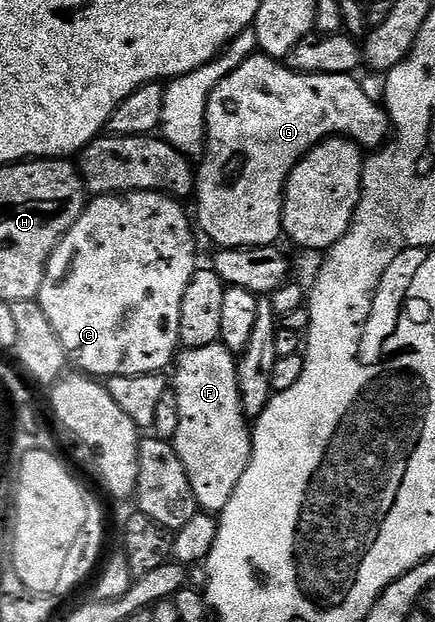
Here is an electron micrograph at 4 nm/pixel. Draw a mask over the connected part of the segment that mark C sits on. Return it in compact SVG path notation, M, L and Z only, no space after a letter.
M138 191L132 193L109 193L106 197L93 196L87 202L80 218L66 231L64 238L54 247L50 259L46 263L46 271L40 288L39 303L42 311L46 311L46 319L50 319L50 327L54 327L54 335L62 339L62 347L66 351L69 362L77 365L81 374L93 379L107 379L118 375L146 375L147 373L164 373L173 364L180 343L180 312L182 311L182 295L186 295L186 283L194 275L198 267L196 261L196 237L192 234L194 221L183 209L181 202L175 197L167 197L165 193L154 191Z

